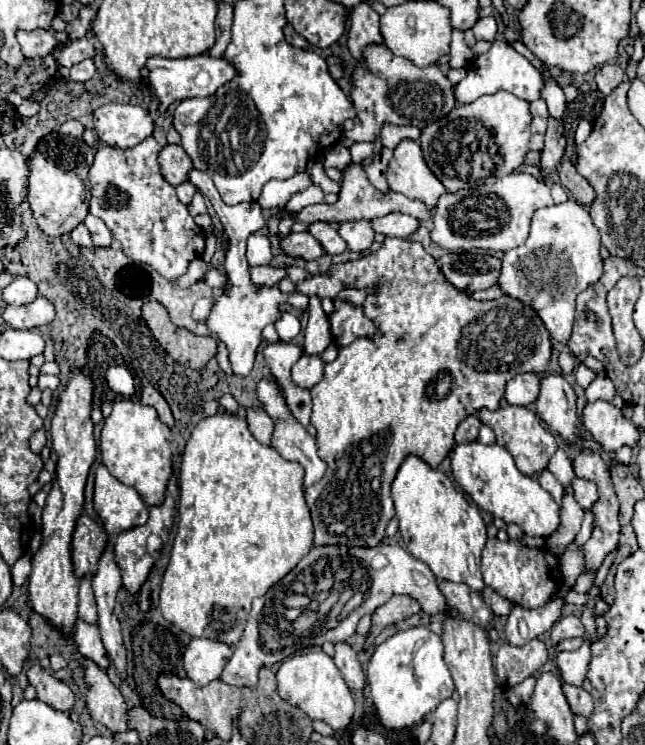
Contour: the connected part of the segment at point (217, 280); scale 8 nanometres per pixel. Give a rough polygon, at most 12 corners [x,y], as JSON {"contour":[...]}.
{"contour":[[212,267],[205,275],[205,283],[221,290],[227,277]]}

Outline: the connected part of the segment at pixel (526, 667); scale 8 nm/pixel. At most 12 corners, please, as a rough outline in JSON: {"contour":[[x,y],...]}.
{"contour":[[544,642],[502,644],[495,658],[498,684],[512,688],[546,660]]}

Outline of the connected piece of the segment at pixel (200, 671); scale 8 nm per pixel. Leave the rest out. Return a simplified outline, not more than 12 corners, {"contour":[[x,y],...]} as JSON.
{"contour":[[194,638],[184,670],[196,686],[220,678],[232,648]]}

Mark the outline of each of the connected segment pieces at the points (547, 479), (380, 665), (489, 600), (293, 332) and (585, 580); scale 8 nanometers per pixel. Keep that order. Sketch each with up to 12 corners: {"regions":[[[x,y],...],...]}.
{"regions":[[[544,470],[540,486],[552,494],[556,504],[562,502],[562,484]],[[396,632],[368,662],[386,728],[420,724],[454,692],[442,640]],[[488,586],[482,590],[484,602],[496,616],[508,616],[514,602],[502,598]],[[282,310],[274,324],[282,342],[300,334],[300,320]],[[584,572],[578,576],[574,590],[578,594],[588,594],[594,584],[594,574]]]}

